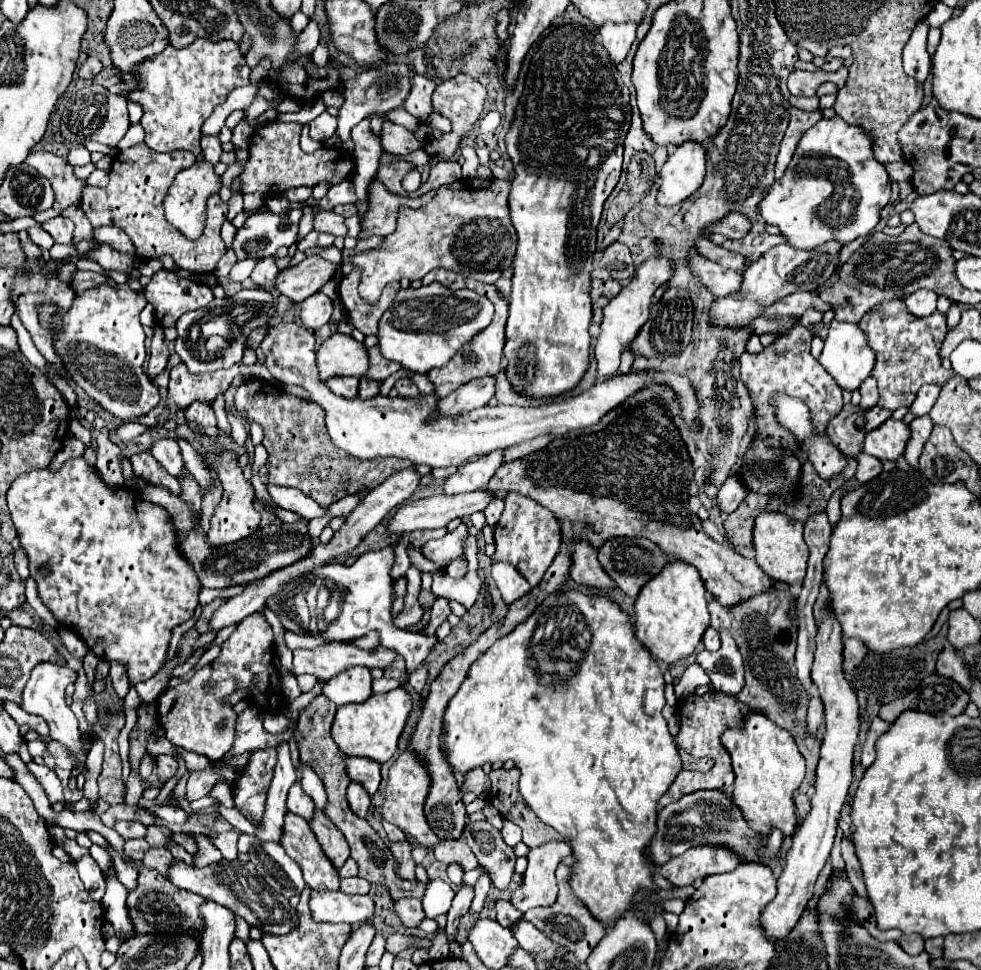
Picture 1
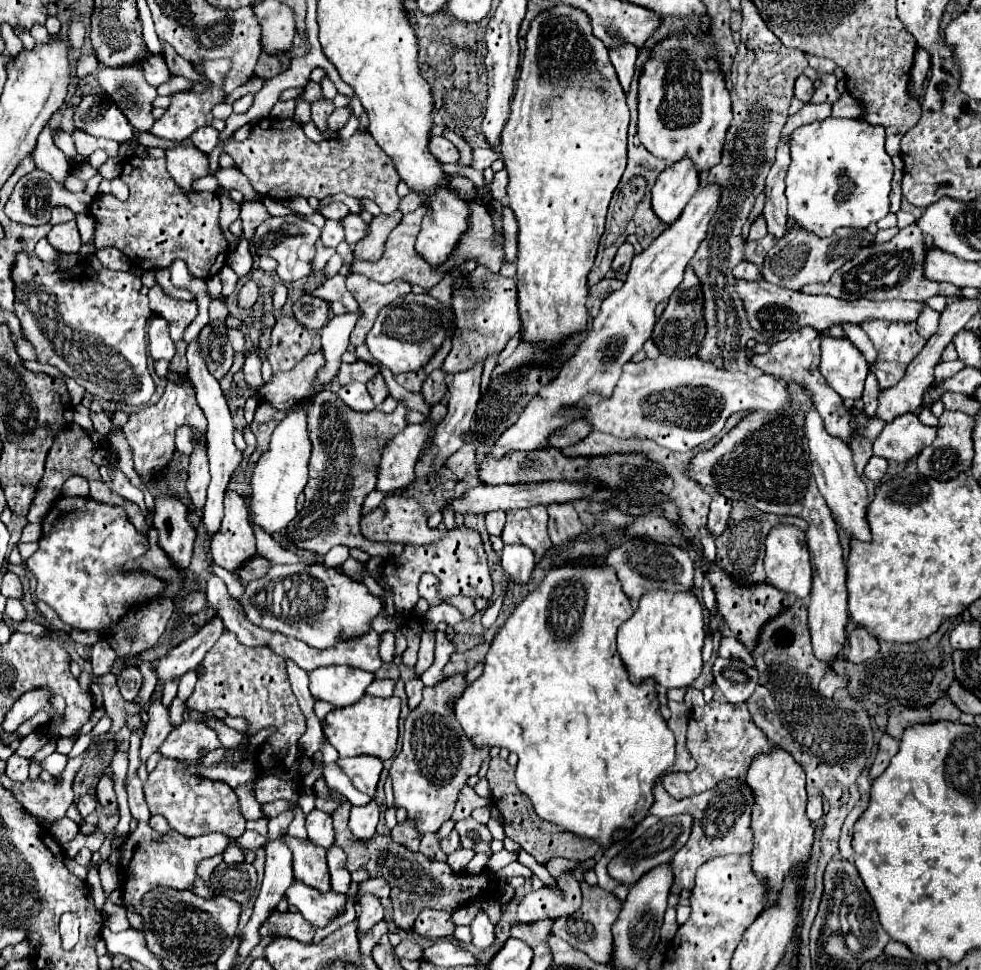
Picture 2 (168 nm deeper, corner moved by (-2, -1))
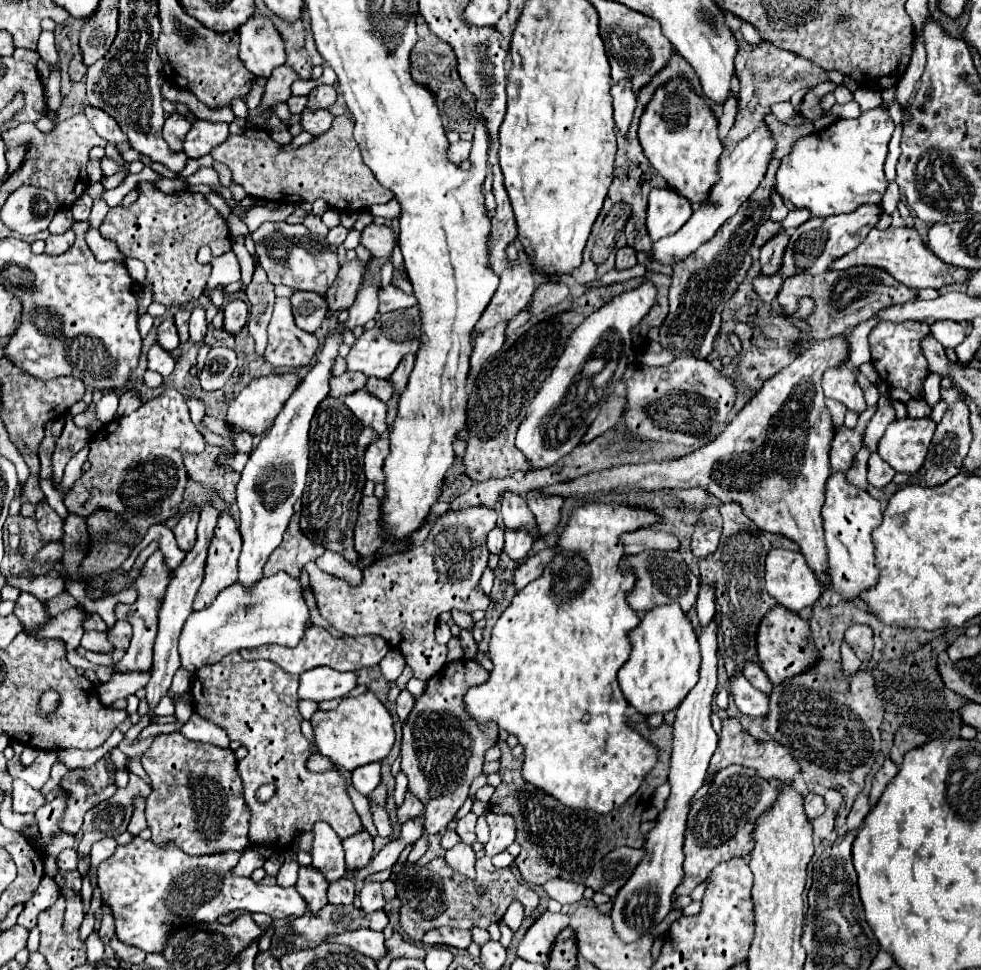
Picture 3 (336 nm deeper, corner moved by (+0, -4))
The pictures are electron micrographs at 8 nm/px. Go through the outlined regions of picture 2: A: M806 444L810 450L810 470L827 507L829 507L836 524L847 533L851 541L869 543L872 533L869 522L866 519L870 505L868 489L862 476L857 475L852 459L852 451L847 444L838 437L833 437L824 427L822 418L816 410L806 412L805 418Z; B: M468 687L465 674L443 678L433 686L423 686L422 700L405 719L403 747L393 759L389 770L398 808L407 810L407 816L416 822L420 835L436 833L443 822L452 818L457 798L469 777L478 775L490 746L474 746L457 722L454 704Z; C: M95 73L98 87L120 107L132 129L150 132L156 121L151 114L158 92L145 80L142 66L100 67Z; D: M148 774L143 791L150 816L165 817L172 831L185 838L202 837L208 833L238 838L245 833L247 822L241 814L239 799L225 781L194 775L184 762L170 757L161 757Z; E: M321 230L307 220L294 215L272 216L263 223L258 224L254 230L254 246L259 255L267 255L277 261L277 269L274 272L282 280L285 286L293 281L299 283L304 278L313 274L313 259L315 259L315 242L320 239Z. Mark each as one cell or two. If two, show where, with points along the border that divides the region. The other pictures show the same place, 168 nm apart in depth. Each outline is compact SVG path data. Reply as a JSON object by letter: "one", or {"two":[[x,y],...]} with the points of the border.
{"A":"one","B":"one","C":"one","D":"one","E":"one"}

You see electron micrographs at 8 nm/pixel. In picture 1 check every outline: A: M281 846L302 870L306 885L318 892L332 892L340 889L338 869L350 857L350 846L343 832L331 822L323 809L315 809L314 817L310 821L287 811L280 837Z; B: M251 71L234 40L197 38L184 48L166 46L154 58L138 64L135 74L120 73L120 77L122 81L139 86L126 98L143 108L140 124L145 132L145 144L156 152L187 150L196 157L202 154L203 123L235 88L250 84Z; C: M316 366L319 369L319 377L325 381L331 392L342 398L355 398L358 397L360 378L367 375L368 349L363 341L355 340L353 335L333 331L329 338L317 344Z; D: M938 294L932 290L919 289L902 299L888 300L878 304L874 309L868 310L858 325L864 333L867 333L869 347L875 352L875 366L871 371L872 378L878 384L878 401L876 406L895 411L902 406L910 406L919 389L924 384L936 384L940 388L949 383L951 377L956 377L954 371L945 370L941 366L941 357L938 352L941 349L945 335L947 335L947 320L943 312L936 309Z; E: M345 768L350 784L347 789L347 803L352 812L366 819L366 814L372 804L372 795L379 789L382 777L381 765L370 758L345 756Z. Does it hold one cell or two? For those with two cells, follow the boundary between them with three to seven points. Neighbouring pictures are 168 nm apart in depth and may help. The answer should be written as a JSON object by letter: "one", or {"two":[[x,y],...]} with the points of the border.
{"A":{"two":[[308,821],[308,826],[318,844],[330,861],[338,868]]},"B":"one","C":{"two":[[359,378],[351,375],[330,376],[326,381]]},"D":{"two":[[902,299],[906,307],[919,317],[928,315],[935,308]]},"E":{"two":[[350,781],[358,781],[371,795]]}}

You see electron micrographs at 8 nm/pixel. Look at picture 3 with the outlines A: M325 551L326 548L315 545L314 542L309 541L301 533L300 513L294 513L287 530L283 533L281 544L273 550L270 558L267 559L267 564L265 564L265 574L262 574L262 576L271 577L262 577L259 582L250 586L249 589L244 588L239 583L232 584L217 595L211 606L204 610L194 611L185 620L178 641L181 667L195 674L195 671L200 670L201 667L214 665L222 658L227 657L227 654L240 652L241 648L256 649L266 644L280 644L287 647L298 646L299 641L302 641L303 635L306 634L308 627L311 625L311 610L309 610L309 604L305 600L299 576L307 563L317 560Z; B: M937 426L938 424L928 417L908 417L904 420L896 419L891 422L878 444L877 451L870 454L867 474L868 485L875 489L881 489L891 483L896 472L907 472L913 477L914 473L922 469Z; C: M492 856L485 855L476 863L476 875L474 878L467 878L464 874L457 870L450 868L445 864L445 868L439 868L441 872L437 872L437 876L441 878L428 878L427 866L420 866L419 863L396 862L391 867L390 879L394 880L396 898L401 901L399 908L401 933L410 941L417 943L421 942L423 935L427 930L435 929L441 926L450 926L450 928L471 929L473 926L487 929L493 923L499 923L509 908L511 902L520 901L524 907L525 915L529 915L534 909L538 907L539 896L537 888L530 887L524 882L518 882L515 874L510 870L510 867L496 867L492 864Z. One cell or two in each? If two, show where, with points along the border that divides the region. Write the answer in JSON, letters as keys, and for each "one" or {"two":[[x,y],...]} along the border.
{"A":{"two":[[270,575],[277,571],[285,571],[298,577]]},"B":{"two":[[875,453],[886,462],[896,471]]},"C":"one"}

